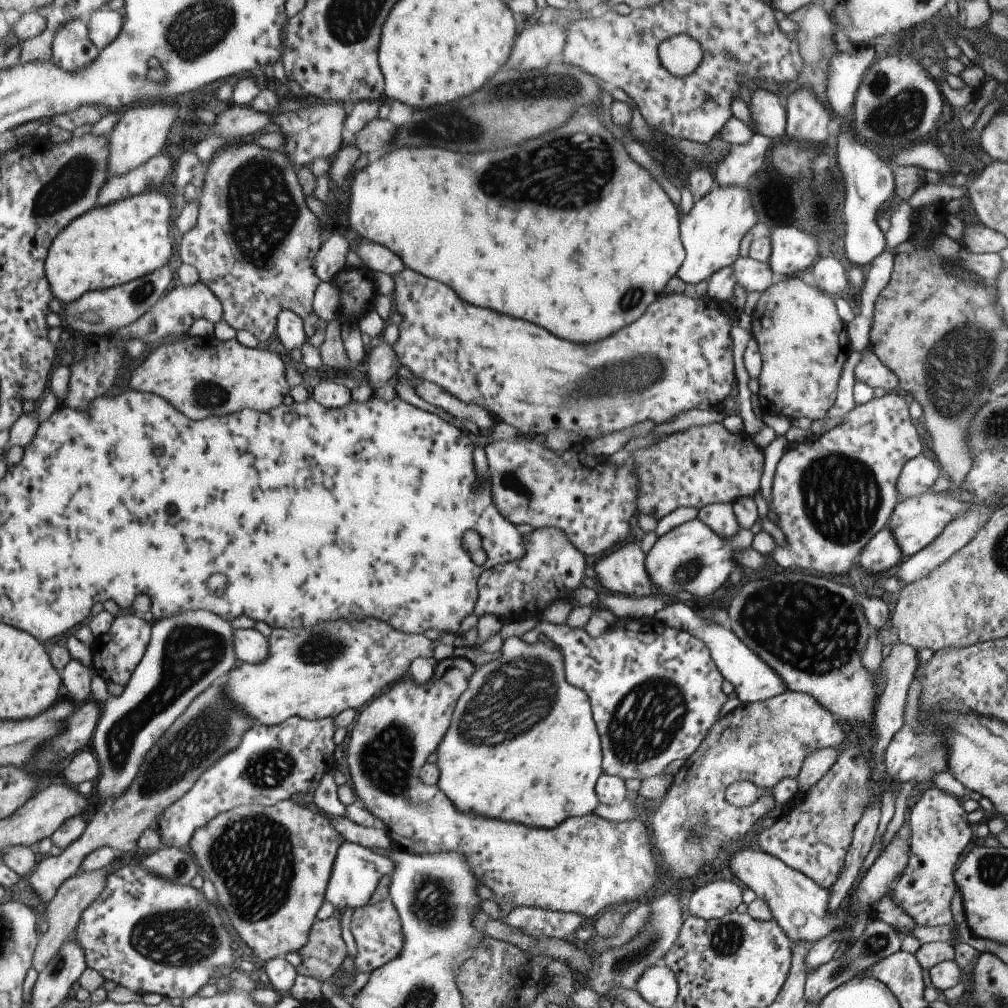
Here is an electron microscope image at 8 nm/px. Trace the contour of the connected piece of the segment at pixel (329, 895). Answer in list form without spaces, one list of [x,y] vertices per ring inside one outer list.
[[[349,841],[341,842],[341,846],[335,852],[335,860],[331,866],[331,872],[324,892],[324,902],[342,912],[344,908],[357,908],[365,906],[370,900],[379,879],[385,874],[391,874],[393,862],[387,856],[381,856],[370,848],[359,846]]]

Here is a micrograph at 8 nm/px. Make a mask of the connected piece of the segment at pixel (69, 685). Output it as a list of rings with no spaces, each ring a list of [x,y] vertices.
[[[70,658],[69,662],[62,668],[60,679],[65,688],[65,695],[72,702],[85,702],[89,698],[91,674],[89,667],[83,666],[79,660]]]

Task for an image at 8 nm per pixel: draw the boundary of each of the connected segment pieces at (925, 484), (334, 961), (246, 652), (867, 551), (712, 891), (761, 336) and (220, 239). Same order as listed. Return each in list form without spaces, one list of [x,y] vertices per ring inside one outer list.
[[[923,454],[906,462],[895,482],[897,503],[912,496],[919,496],[935,484],[939,476],[939,463]]]
[[[331,915],[323,920],[315,919],[309,929],[307,942],[297,950],[301,962],[294,967],[296,974],[325,982],[345,959],[344,943],[339,920]]]
[[[234,629],[234,655],[238,663],[255,664],[263,662],[269,654],[267,639],[256,629]]]
[[[881,528],[857,554],[855,562],[871,575],[885,572],[901,558],[901,550],[889,528]]]
[[[715,880],[697,888],[687,900],[685,913],[705,920],[735,911],[741,902],[741,889],[729,880]]]
[[[796,277],[776,279],[760,295],[750,316],[750,334],[761,355],[760,372],[756,376],[756,395],[762,415],[782,415],[790,420],[805,417],[815,421],[824,418],[827,410],[831,408],[843,362],[853,346],[847,336],[845,323],[835,312],[833,302],[834,297],[826,295],[814,286],[807,286]]]
[[[246,139],[236,142],[228,143],[223,146],[219,151],[215,152],[208,164],[208,167],[204,170],[203,182],[201,188],[197,189],[198,204],[197,204],[197,218],[195,226],[181,235],[179,240],[179,258],[181,263],[189,264],[195,268],[199,282],[203,283],[203,286],[207,286],[211,292],[215,295],[215,298],[219,299],[219,304],[222,308],[223,322],[227,322],[233,330],[247,330],[255,336],[259,342],[265,342],[276,327],[276,318],[281,310],[290,310],[293,314],[296,314],[302,322],[305,319],[313,315],[312,300],[314,292],[321,280],[315,276],[315,268],[313,268],[313,260],[315,260],[315,254],[321,246],[323,239],[321,239],[321,231],[319,223],[319,216],[313,214],[305,204],[305,196],[297,182],[297,176],[295,168],[291,166],[289,158],[285,156],[285,152],[279,149],[265,149],[259,148],[252,139]]]

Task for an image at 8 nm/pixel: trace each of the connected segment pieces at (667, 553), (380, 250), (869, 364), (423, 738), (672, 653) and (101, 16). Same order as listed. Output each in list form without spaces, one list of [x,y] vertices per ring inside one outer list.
[[[692,519],[657,538],[649,552],[644,554],[643,566],[651,582],[657,586],[657,595],[665,600],[682,591],[697,598],[705,598],[708,594],[717,594],[728,585],[729,574],[737,566],[733,556],[741,550],[751,548],[754,537],[756,536],[749,529],[739,529],[735,536],[719,538],[703,522]]]
[[[365,240],[357,242],[355,253],[365,268],[373,270],[373,272],[383,272],[383,274],[391,276],[404,268],[398,256],[389,252],[385,247],[373,244],[373,242]]]
[[[865,343],[859,348],[860,359],[853,368],[853,380],[867,384],[869,388],[883,388],[886,392],[895,390],[898,385],[897,377],[879,362]]]
[[[452,655],[431,663],[435,670],[423,686],[417,686],[411,676],[406,674],[391,684],[389,690],[384,689],[383,693],[375,696],[359,712],[345,748],[345,764],[354,786],[354,796],[363,802],[375,818],[383,822],[390,844],[399,850],[409,850],[411,854],[437,854],[449,850],[459,852],[465,858],[471,874],[475,874],[475,880],[491,889],[495,900],[506,908],[506,912],[527,906],[591,918],[612,905],[643,900],[645,892],[653,886],[662,869],[651,854],[646,824],[638,819],[622,823],[609,822],[594,811],[581,818],[567,818],[553,830],[529,828],[514,822],[457,812],[436,784],[425,786],[419,780],[419,770],[425,764],[425,758],[441,742],[451,722],[455,702],[467,688],[467,680],[474,670],[473,664],[463,656]]]
[[[623,619],[618,620],[616,624],[599,636],[591,637],[587,635],[584,628],[572,629],[565,626],[563,623],[554,625],[547,621],[539,621],[536,622],[534,628],[526,631],[519,637],[528,644],[533,644],[537,642],[537,635],[543,633],[548,640],[551,640],[551,642],[561,650],[563,656],[563,672],[567,682],[570,683],[571,686],[582,690],[587,694],[587,698],[589,698],[590,710],[591,714],[593,714],[592,719],[600,738],[602,772],[619,777],[621,780],[625,780],[625,778],[637,778],[637,780],[641,780],[650,776],[659,776],[659,774],[665,772],[667,766],[669,766],[670,762],[673,760],[685,760],[687,756],[699,746],[703,737],[708,734],[708,730],[715,724],[717,716],[719,716],[719,710],[721,710],[723,702],[727,700],[726,695],[721,692],[723,677],[717,670],[713,660],[711,660],[707,646],[705,646],[699,638],[695,638],[694,635],[689,634],[683,629],[675,629],[665,624],[663,624],[663,636],[657,634],[657,632],[647,632],[649,629],[649,626],[640,624],[638,619]]]
[[[109,8],[97,9],[86,20],[89,40],[98,51],[103,50],[121,30],[122,15]]]

